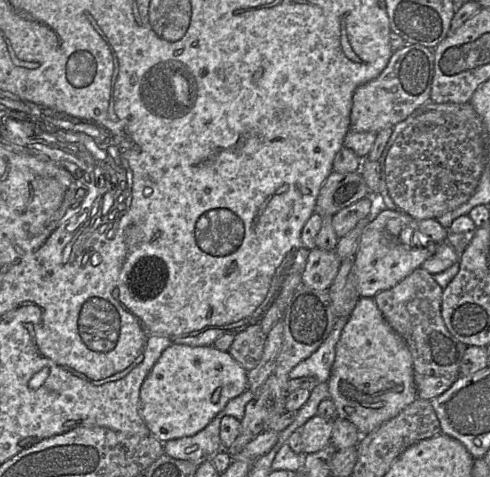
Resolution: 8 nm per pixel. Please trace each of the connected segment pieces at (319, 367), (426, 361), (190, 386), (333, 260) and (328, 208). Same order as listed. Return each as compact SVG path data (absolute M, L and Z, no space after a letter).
M341 317L336 320L330 334L318 349L290 371L290 379L312 377L318 383L328 381L335 360L335 348L348 318Z
M420 267L393 288L381 291L373 298L384 319L404 339L409 348L413 361L417 398L423 400L432 400L441 395L460 377L460 362L467 348L467 345L449 332L444 323L441 314L443 290L433 275Z
M174 344L160 355L140 388L139 413L150 433L165 443L171 439L193 436L204 429L227 403L248 389L247 371L228 353L212 345Z
M314 248L304 252L306 265L302 273L302 285L318 290L328 290L341 265L335 250L327 251Z
M360 171L345 174L332 172L319 191L315 213L321 217L334 216L368 195L370 190Z

